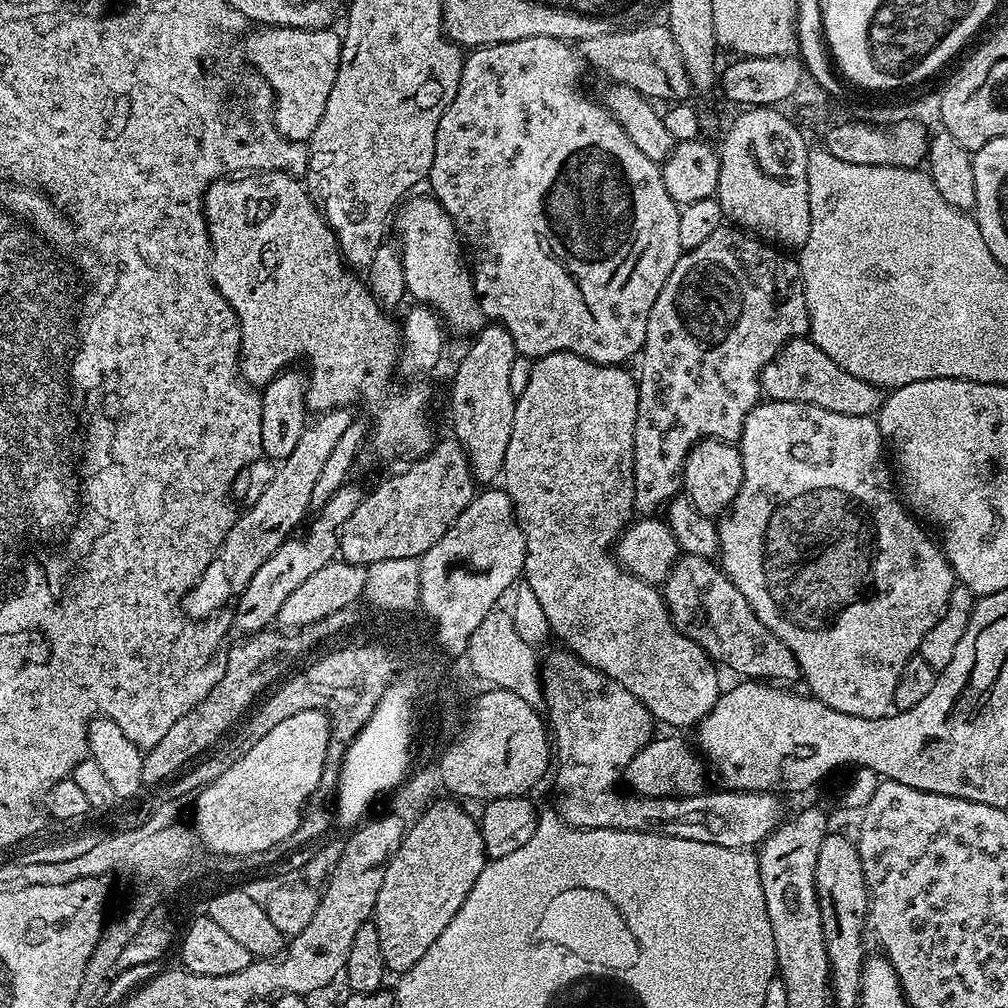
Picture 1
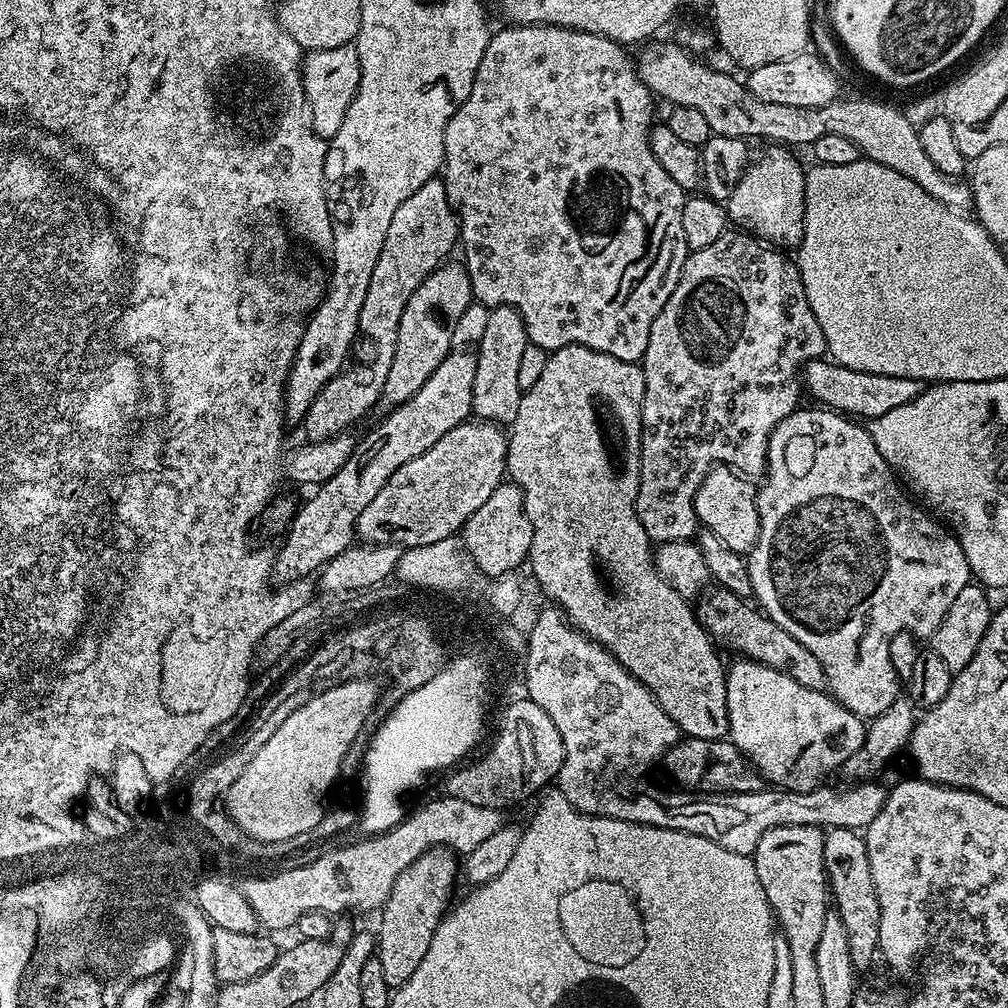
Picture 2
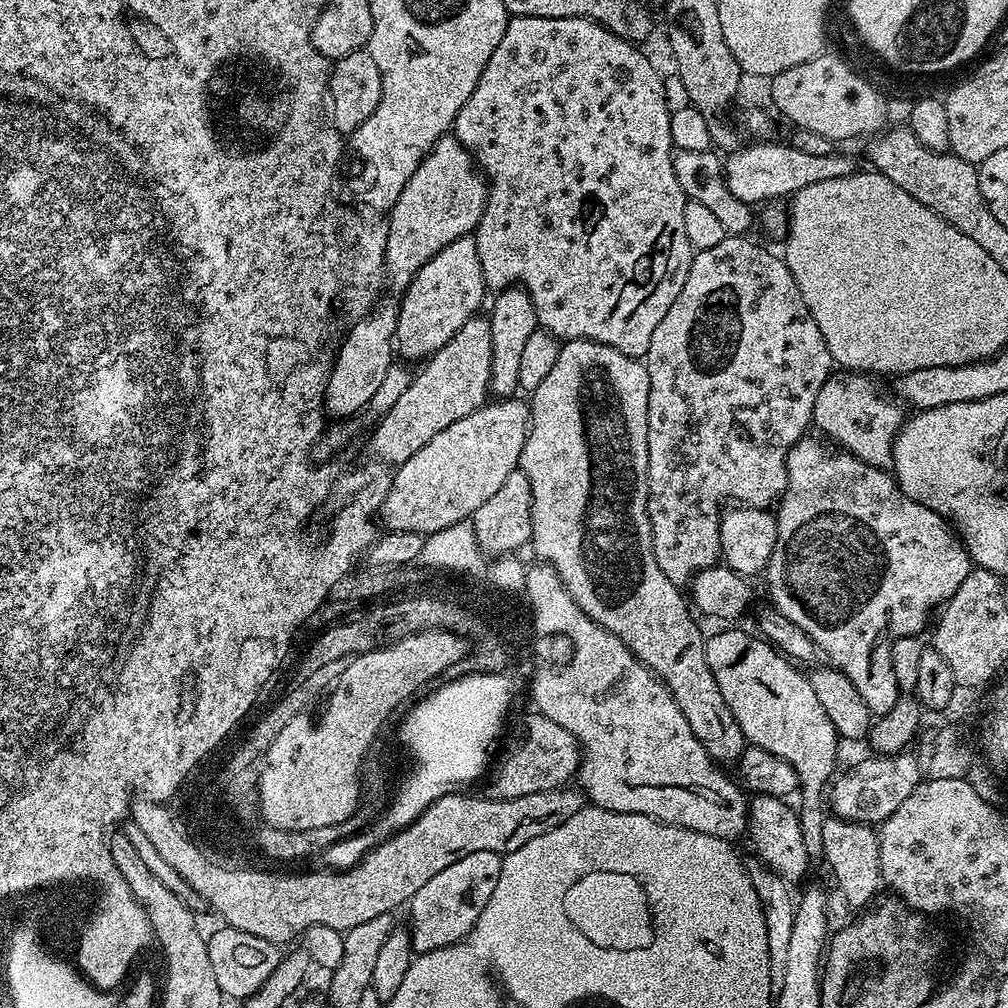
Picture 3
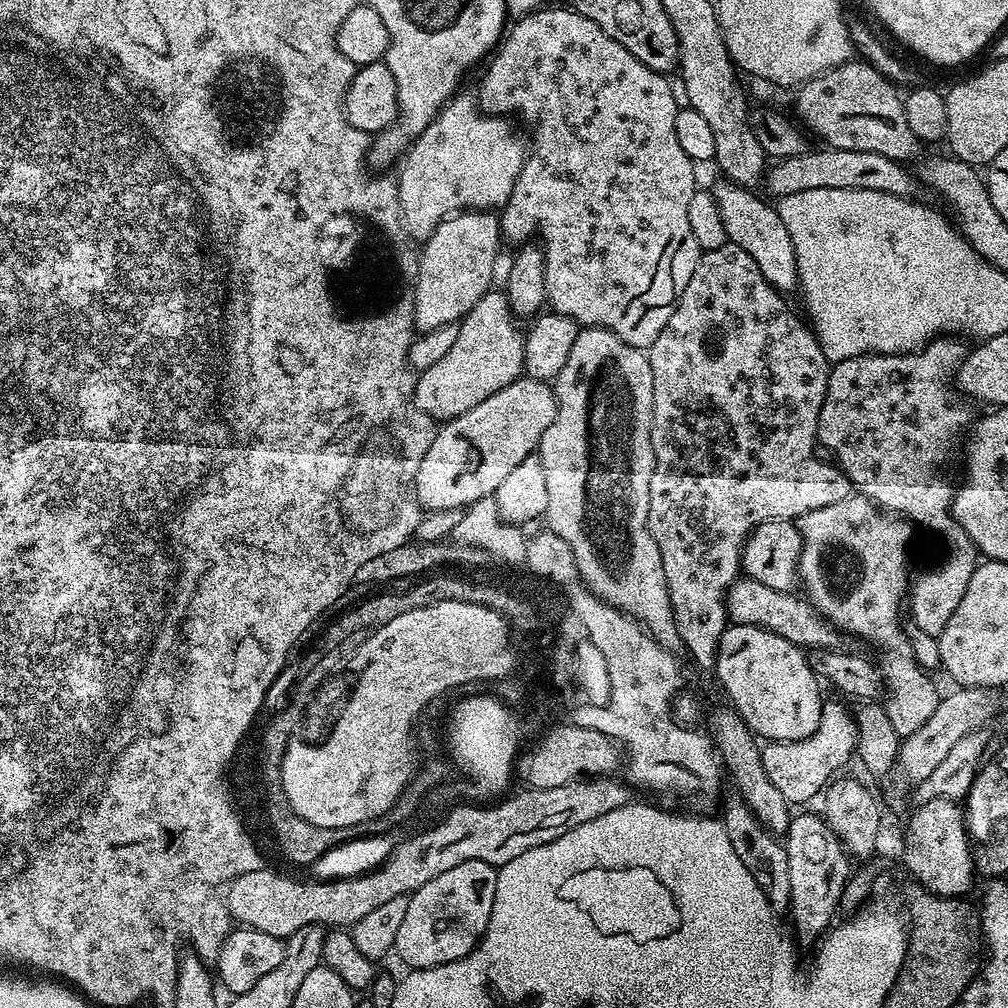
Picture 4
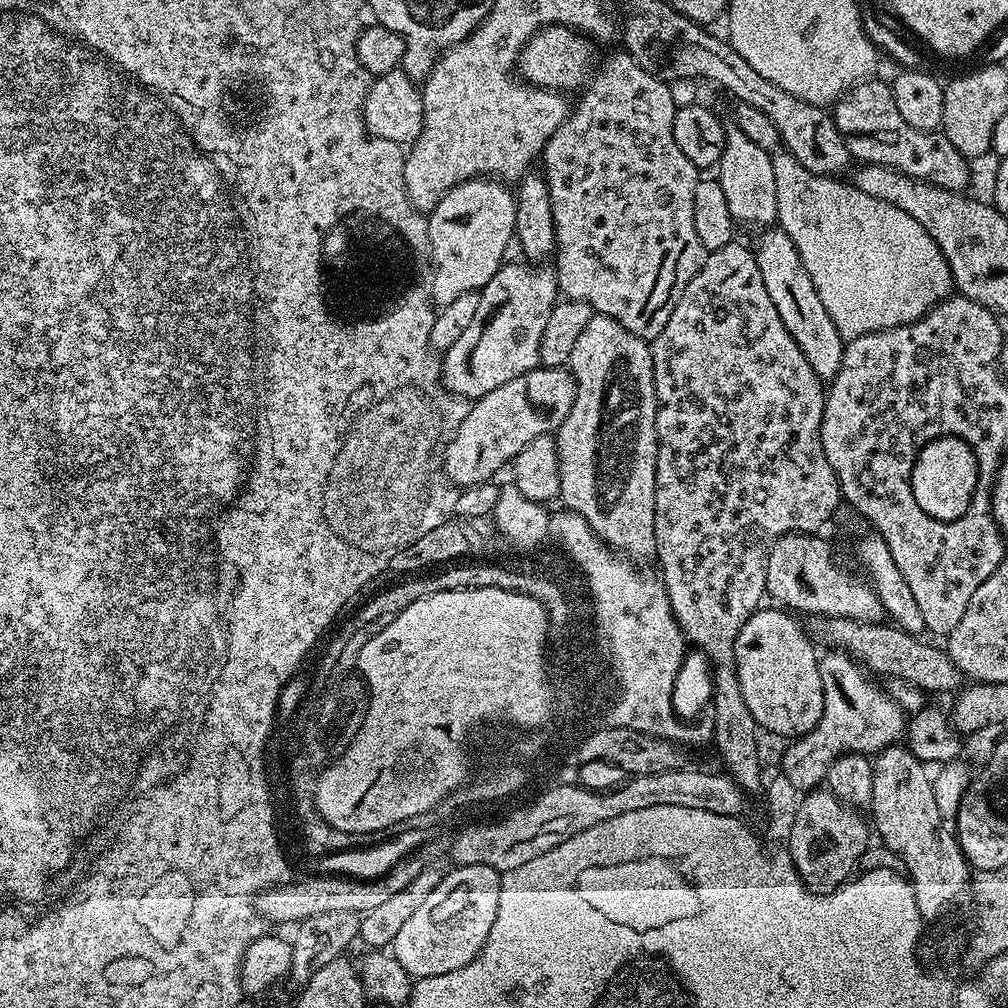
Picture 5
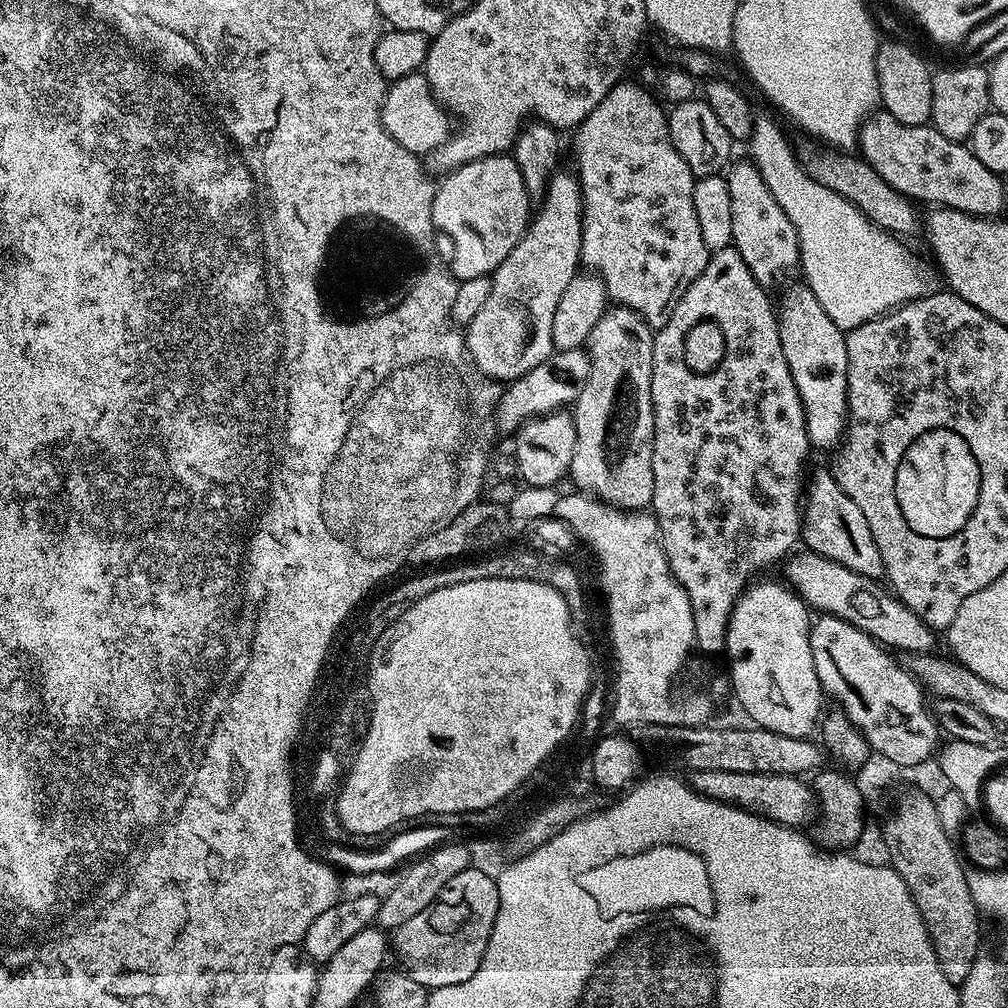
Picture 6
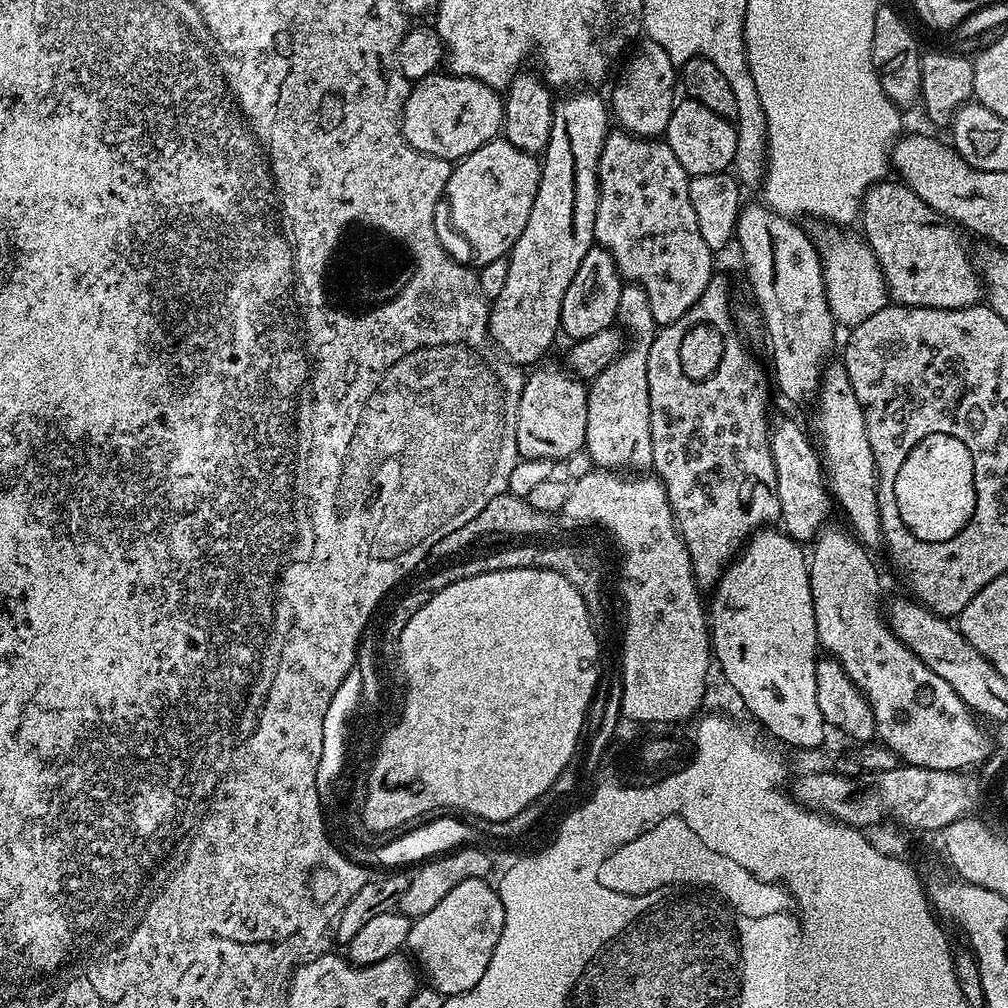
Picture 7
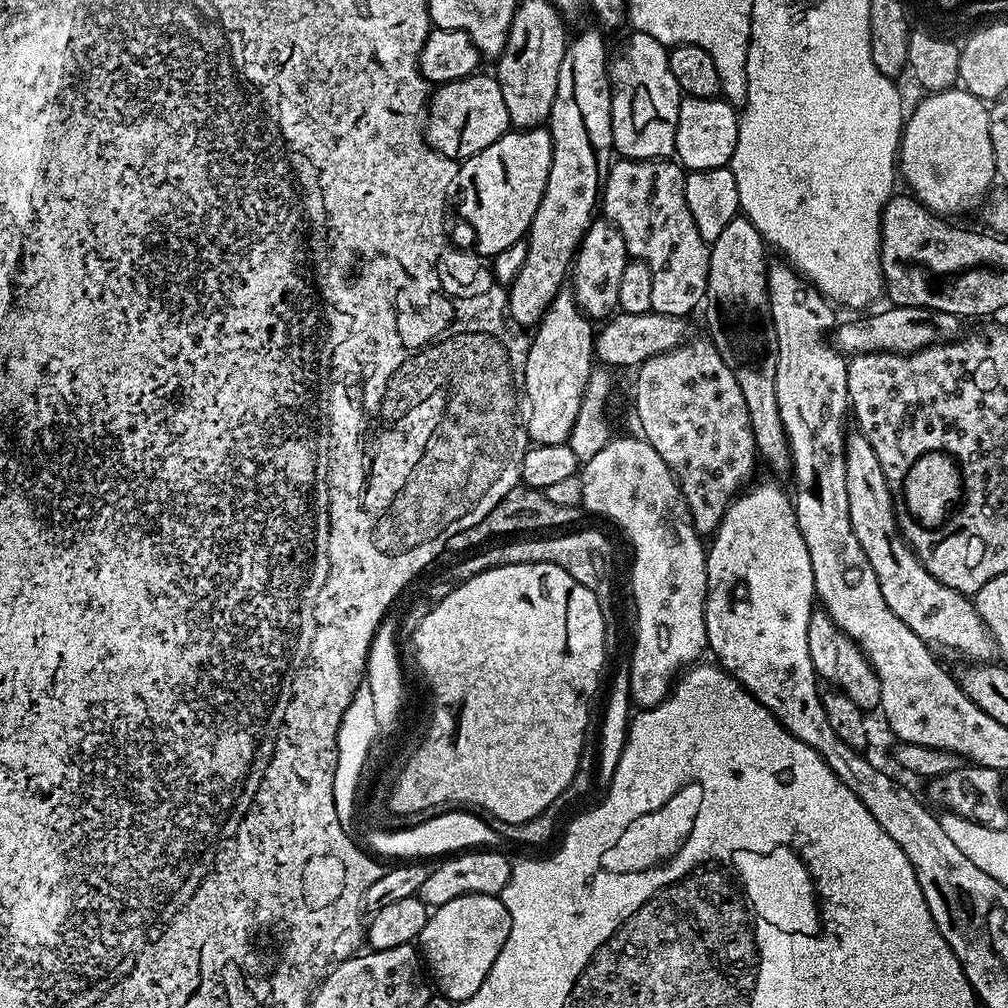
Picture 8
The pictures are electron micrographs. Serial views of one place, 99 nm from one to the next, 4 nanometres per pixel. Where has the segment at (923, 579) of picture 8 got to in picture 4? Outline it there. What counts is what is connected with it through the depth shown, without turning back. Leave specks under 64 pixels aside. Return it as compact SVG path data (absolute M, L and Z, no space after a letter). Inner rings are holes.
M720 178L716 185L711 185L710 191L718 202L718 210L722 214L722 223L726 226L729 241L746 250L750 258L758 262L758 270L762 270L764 280L774 285L777 292L795 293L800 287L800 275L794 242L790 242L790 230L786 230L779 211L773 205L771 208L766 201L759 200L752 188L743 188L727 178Z

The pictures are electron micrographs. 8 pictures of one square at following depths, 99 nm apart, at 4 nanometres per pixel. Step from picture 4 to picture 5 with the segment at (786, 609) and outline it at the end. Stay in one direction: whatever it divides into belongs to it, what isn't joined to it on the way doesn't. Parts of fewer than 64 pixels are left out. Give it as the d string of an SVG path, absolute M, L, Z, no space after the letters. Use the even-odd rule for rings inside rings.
M813 616L810 623L813 632L811 635L817 641L820 639L822 643L828 644L824 646L829 649L845 652L869 673L878 672L882 678L904 679L905 682L912 682L925 694L952 691L955 693L961 687L962 674L943 647L935 648L934 645L927 644L924 638L912 636L891 623L866 624L833 616Z

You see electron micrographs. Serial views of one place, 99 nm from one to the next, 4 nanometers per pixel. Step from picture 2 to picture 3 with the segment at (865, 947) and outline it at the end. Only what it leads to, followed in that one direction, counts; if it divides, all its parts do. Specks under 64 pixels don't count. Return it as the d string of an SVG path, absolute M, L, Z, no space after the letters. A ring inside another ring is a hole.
M828 818L822 828L823 863L836 875L844 900L855 910L863 910L876 899L882 888L880 879L880 838L875 827L849 820Z

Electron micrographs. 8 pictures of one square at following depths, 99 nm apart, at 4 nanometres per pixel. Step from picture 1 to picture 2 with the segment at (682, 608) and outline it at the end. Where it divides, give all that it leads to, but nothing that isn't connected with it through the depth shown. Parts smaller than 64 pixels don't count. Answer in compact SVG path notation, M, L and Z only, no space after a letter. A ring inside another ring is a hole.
M712 586L695 601L694 611L704 631L721 649L733 648L734 651L740 652L736 654L745 660L770 666L786 674L786 678L794 678L798 686L806 686L810 690L819 692L825 691L824 671L818 660L814 658L814 654L810 654L810 650L806 650L806 646L798 642L798 638L786 634L782 626L775 624L769 616L760 611L759 607L753 606L747 599L738 597L726 588Z

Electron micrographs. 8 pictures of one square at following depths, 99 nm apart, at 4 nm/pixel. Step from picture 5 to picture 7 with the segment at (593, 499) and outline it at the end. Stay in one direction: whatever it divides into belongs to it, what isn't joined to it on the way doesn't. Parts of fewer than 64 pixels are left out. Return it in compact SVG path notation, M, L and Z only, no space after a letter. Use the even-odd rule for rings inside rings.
M624 284L618 298L619 327L630 337L630 346L616 361L591 381L586 410L584 448L600 470L648 470L652 468L650 438L650 394L648 393L648 347L654 342L658 325L650 310L650 298L642 286Z

